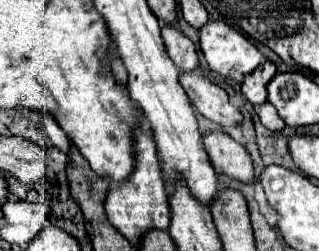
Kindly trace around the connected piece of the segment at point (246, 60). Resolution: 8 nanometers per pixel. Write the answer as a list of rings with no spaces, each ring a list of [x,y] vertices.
[[[208,21],[198,35],[210,69],[224,77],[242,81],[242,77],[266,61],[254,43],[250,43],[224,21]]]

